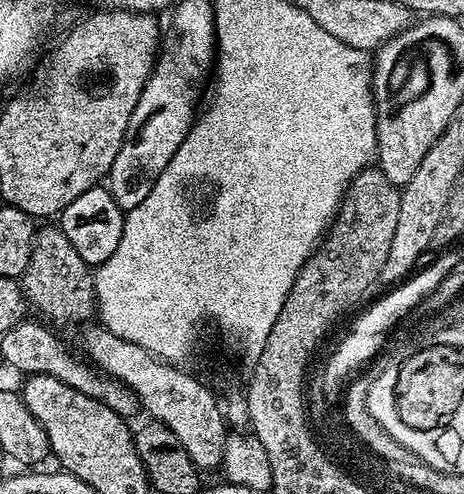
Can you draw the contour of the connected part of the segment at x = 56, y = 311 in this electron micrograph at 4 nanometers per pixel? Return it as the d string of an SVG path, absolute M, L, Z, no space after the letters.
M52 225L52 227L41 226L36 234L33 235L30 261L26 265L22 276L22 290L25 300L30 304L31 310L33 307L38 314L45 315L45 317L40 317L47 320L49 324L57 323L57 325L52 324L57 328L64 327L67 323L83 324L97 314L96 284L93 272L90 270L88 263L82 261L82 257L78 257L78 249L74 249L74 245L70 245L66 233L62 233L59 226L56 225Z

